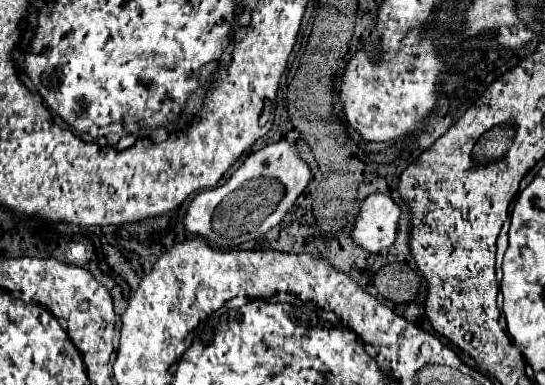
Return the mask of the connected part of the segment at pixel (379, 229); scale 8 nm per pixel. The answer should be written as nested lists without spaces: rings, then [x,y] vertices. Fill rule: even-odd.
[[[372,194],[362,202],[356,226],[350,234],[358,246],[370,252],[380,252],[394,244],[400,214],[400,206],[388,194]]]

